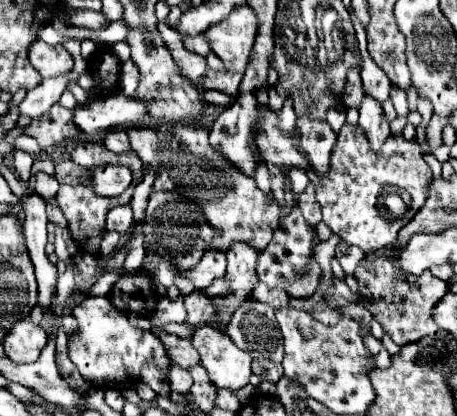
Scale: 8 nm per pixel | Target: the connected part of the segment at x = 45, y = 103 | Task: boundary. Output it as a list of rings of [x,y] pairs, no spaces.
[[[69,40],[63,43],[63,46],[73,55],[74,67],[66,75],[56,77],[56,79],[42,79],[38,87],[30,89],[24,97],[24,101],[18,105],[20,115],[26,117],[40,117],[44,115],[54,103],[58,103],[62,91],[71,81],[77,81],[80,73],[88,71],[88,59],[82,57],[80,52],[80,43],[75,40]]]

